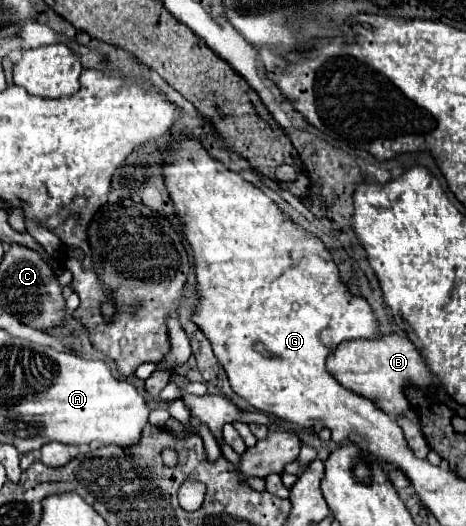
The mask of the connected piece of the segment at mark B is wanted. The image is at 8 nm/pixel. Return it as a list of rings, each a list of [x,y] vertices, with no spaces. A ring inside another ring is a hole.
[[[383,335],[377,339],[349,339],[327,357],[327,371],[349,391],[355,391],[361,397],[373,401],[381,411],[391,417],[397,417],[409,409],[409,401],[405,399],[403,385],[413,383],[423,389],[431,389],[437,385],[437,379],[427,369],[421,353],[415,345],[401,335]]]

